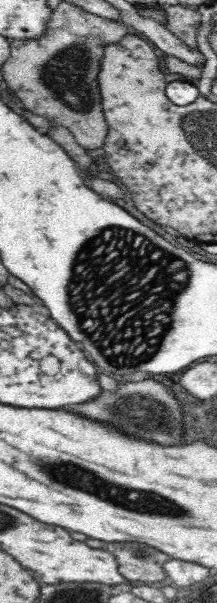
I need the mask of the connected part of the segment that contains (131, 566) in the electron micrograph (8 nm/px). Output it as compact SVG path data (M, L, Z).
M88 539L84 541L88 543L88 547L92 549L102 549L108 551L120 569L120 575L126 581L164 581L164 563L170 561L168 555L154 551L146 545L138 545L138 543L106 543L106 541L96 541L96 539Z

